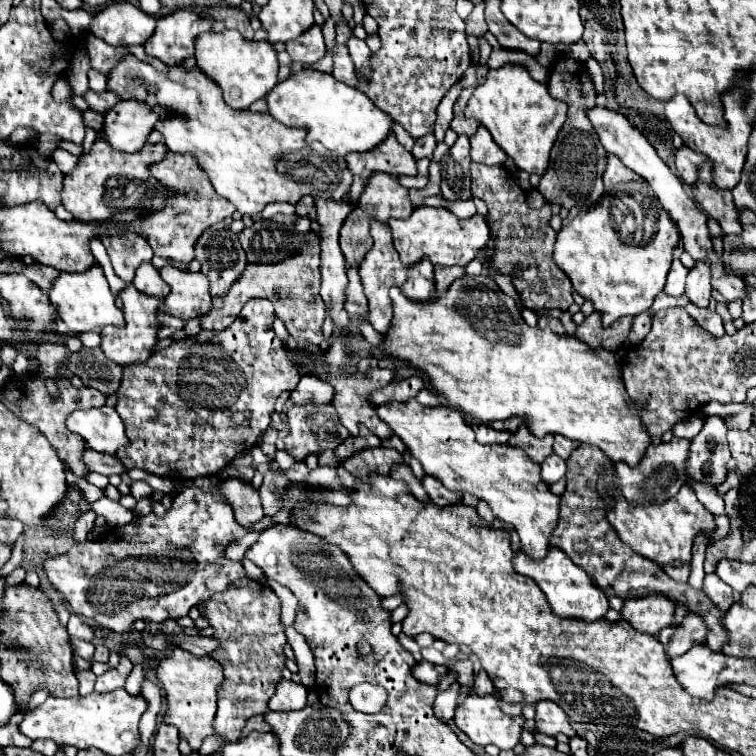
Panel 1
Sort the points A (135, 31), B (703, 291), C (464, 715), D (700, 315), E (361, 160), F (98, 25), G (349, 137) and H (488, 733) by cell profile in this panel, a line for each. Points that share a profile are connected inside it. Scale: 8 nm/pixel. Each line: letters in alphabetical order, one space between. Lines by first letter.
A F
B
C H
D
E
G

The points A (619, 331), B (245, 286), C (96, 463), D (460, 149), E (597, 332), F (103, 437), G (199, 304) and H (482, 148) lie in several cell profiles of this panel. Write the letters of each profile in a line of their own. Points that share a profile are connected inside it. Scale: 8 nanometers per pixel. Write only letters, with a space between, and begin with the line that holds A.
A E
B
C
D
F
G
H

